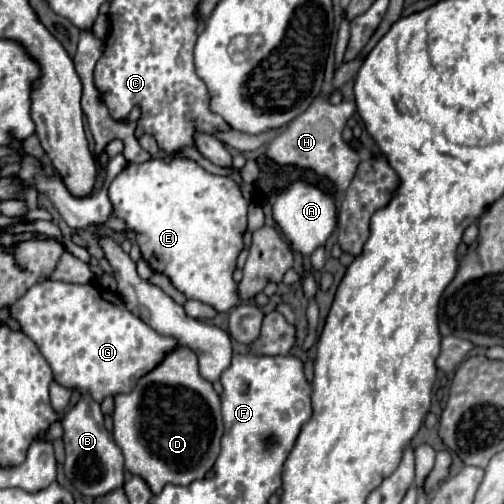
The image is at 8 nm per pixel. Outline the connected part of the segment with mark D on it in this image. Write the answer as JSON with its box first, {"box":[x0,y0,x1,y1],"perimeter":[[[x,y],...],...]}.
{"box":[113,347,223,495],"perimeter":[[[177,347],[173,353],[169,353],[163,359],[163,363],[159,363],[151,373],[147,373],[137,381],[131,393],[121,393],[115,397],[113,423],[115,423],[113,437],[123,451],[125,469],[131,471],[133,475],[143,477],[155,495],[167,483],[189,485],[195,479],[203,479],[211,471],[221,451],[221,435],[223,435],[221,401],[213,385],[199,375],[197,355],[187,347]]]}

